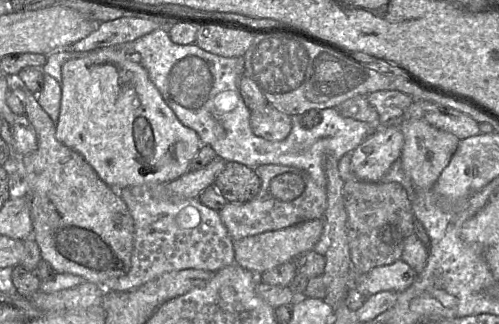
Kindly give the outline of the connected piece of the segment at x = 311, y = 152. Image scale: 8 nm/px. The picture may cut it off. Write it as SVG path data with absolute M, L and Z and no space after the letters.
M161 28L134 41L109 48L118 48L125 54L139 53L141 66L180 122L194 130L201 143L212 147L218 158L226 162L237 162L252 169L266 164L295 167L306 171L318 186L325 188L322 155L331 153L339 161L377 130L367 123L342 116L334 108L328 108L320 110L321 122L312 128L303 127L301 114L291 116L292 129L287 138L278 142L269 141L253 133L251 110L239 92L239 80L245 74L244 57L221 57L195 43L178 45Z

